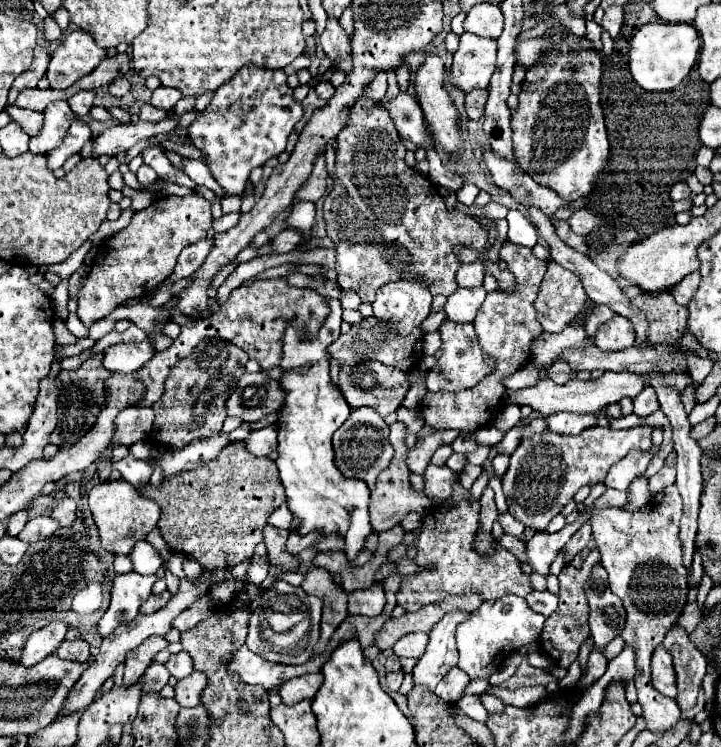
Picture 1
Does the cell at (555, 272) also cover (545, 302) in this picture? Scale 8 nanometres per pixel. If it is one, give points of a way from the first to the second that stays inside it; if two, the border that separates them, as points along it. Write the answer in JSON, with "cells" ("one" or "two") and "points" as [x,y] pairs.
{"cells":"one","points":[[551,287]]}

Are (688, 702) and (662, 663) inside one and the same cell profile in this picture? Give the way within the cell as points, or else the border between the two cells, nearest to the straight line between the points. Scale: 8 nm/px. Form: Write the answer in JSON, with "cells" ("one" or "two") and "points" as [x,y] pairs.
{"cells":"two","points":[[662,643],[662,646],[664,646],[664,648],[671,654],[672,657],[677,686],[677,696],[675,698]]}

